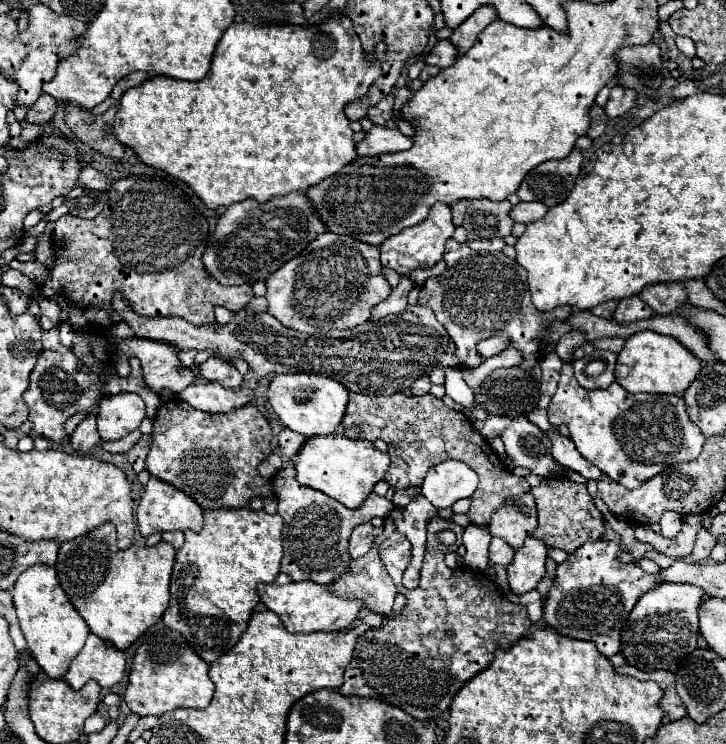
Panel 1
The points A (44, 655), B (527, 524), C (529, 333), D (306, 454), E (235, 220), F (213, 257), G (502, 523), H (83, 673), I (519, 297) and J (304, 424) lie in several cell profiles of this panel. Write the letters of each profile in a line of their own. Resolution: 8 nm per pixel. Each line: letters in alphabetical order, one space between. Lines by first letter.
A
B G
C I
D
E F
H
J

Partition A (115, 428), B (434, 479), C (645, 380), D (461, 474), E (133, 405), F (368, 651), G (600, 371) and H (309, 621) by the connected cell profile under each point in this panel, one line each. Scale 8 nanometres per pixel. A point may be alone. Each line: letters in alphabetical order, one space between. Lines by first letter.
A E
B D
C
F
G
H

